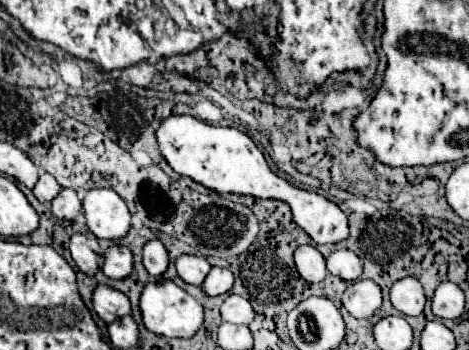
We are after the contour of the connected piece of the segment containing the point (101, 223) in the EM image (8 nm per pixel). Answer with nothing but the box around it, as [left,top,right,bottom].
[82,188,130,240]

